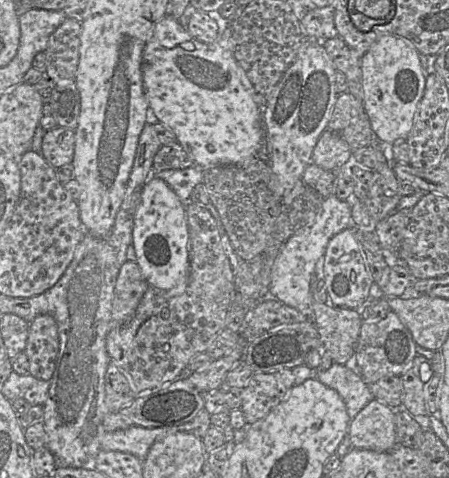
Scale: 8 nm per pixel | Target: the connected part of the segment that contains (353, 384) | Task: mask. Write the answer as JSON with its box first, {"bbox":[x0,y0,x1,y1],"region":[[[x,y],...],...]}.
{"bbox":[316,363,375,420],"region":[[[333,363],[329,369],[318,371],[316,379],[338,392],[351,420],[375,399],[369,386],[352,365]]]}

